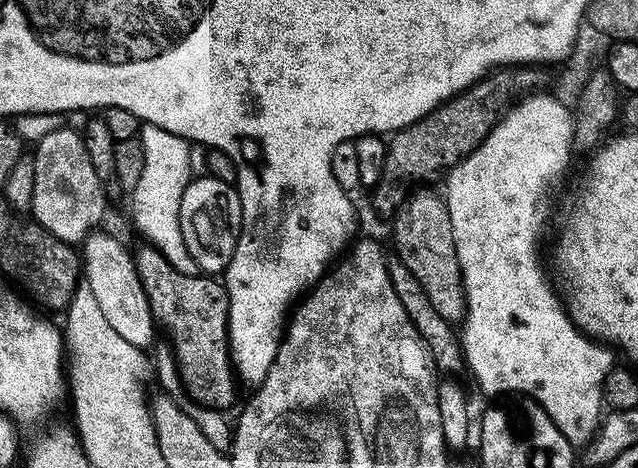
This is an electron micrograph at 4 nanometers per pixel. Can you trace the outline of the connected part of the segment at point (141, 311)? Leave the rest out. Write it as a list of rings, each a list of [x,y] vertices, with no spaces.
[[[93,232],[84,239],[82,243],[82,278],[90,288],[90,292],[94,292],[94,296],[98,299],[98,305],[102,307],[102,312],[106,316],[106,321],[114,328],[114,332],[118,332],[118,336],[130,340],[130,344],[141,348],[148,348],[155,336],[156,330],[158,334],[158,326],[152,317],[152,309],[148,303],[146,292],[142,288],[142,280],[136,271],[136,259],[128,250],[115,238],[112,234],[100,234],[101,232]]]

